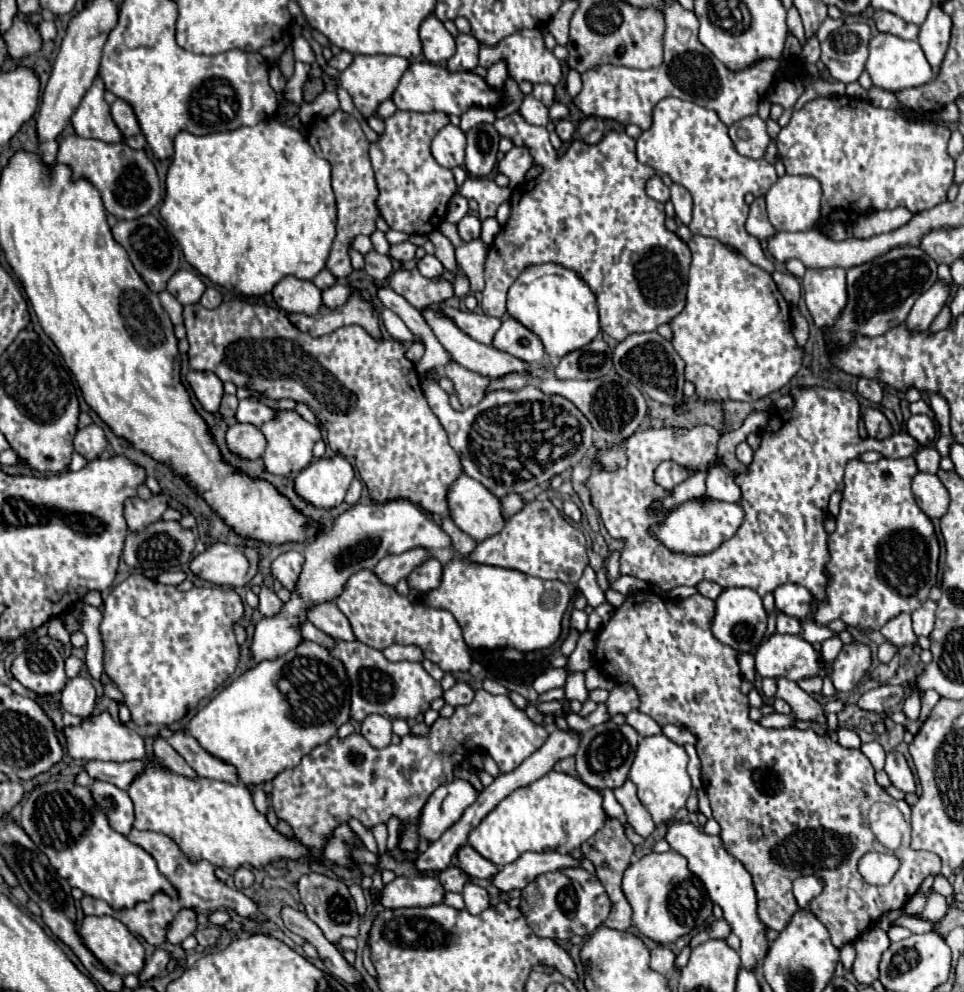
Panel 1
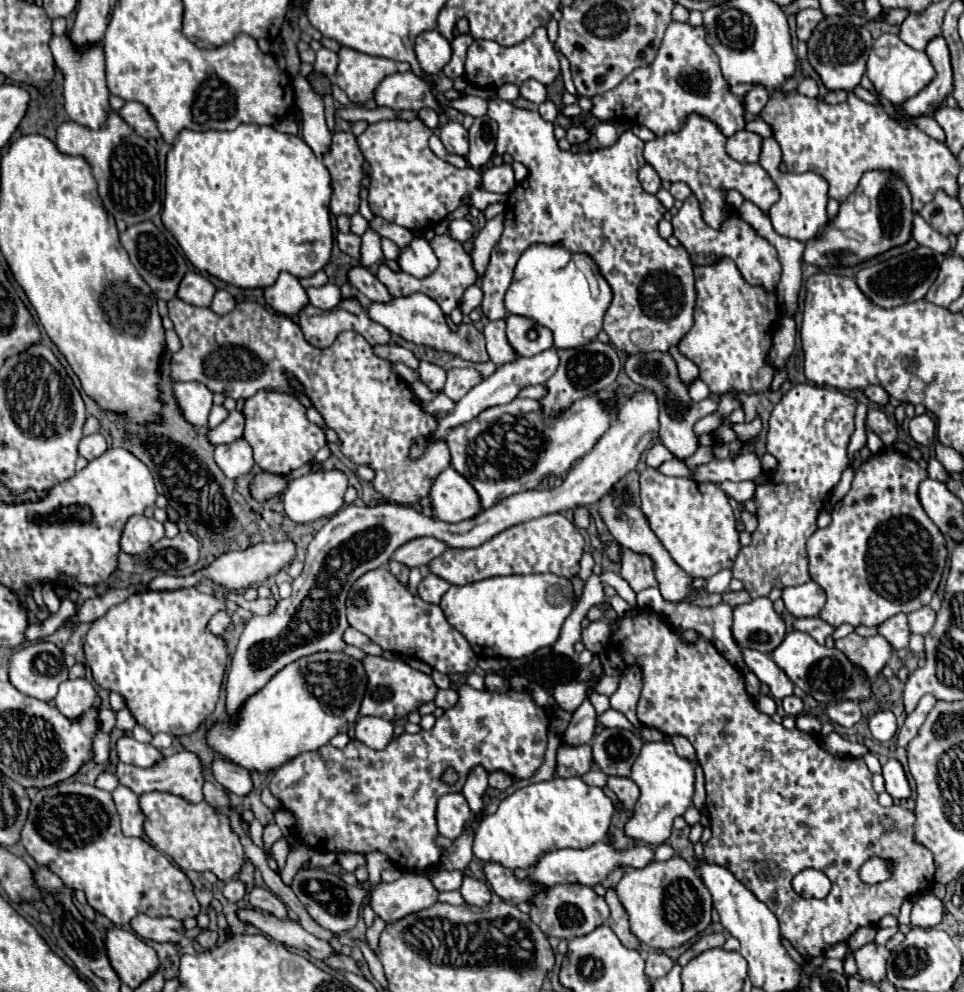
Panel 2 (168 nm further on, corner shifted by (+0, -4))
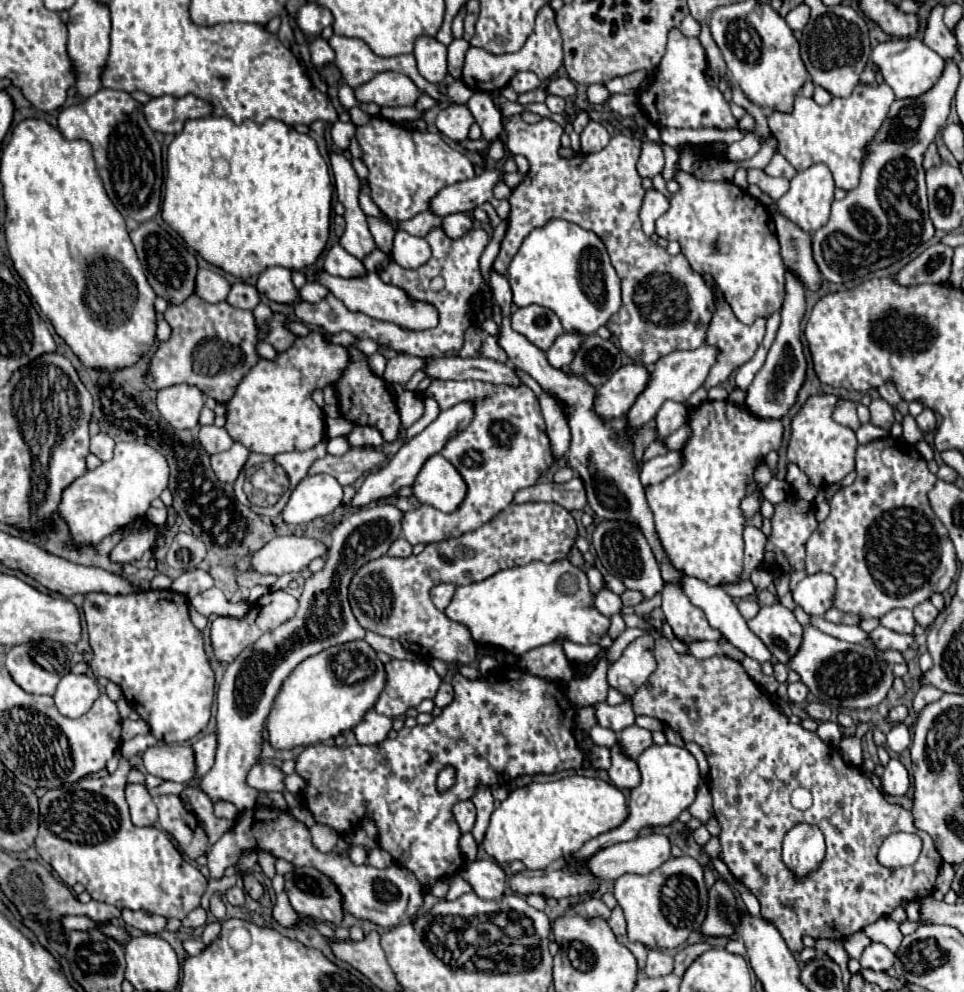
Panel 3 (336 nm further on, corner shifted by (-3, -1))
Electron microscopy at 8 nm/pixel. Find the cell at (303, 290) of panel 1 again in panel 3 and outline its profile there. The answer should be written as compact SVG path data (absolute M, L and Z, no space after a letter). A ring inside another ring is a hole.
M275 266L275 268L267 268L265 272L259 274L257 280L257 290L267 296L273 302L281 302L281 304L289 304L297 298L297 288L291 282L291 272L287 268Z

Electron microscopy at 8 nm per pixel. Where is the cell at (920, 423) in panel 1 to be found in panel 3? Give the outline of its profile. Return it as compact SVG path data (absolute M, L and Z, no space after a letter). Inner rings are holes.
M925 408L925 410L923 410L915 420L917 420L917 424L919 424L919 428L921 428L923 432L935 432L935 428L937 428L935 412L929 410L929 408Z

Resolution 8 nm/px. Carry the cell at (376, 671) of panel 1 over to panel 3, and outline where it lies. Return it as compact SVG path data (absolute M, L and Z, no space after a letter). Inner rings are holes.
M391 660L385 664L387 684L379 696L375 710L389 718L403 716L407 708L417 706L425 698L435 698L439 676L427 662Z

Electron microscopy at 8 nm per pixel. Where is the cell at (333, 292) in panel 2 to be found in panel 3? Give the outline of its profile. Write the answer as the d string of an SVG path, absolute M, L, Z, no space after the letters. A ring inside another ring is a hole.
M307 282L301 290L299 290L299 296L301 300L307 300L307 302L321 302L325 296L329 294L329 290L317 282Z

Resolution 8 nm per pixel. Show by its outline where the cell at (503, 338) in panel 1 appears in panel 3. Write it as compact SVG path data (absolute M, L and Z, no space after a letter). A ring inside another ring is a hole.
M525 306L517 308L511 314L511 328L523 334L531 344L541 350L549 350L559 334L563 334L563 326L555 312L543 306Z

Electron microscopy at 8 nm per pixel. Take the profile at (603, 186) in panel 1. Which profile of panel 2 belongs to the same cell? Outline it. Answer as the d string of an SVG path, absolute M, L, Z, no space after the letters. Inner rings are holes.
M500 97L488 99L488 117L498 124L496 133L496 153L510 154L514 161L525 166L536 166L536 173L530 171L528 177L508 193L506 211L504 211L504 233L498 245L492 251L488 275L482 277L482 313L488 319L504 319L504 293L512 283L514 267L520 255L532 247L534 243L546 245L564 245L570 253L586 253L598 265L600 273L608 281L612 289L612 303L604 315L604 331L610 337L610 343L626 353L638 351L668 351L670 345L678 345L678 341L688 333L692 327L692 311L696 301L694 291L694 275L692 275L692 261L688 251L678 245L670 247L666 239L658 233L658 223L664 217L664 207L656 199L642 189L638 181L638 171L646 163L642 157L644 143L632 133L624 131L612 147L588 151L588 153L570 153L562 151L554 137L554 125L544 121L538 113L518 109Z

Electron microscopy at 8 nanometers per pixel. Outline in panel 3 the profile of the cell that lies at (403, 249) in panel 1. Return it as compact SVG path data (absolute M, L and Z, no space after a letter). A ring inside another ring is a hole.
M371 216L367 218L367 224L369 224L369 232L371 232L373 240L375 240L375 246L377 246L381 252L389 254L389 252L391 252L391 246L393 246L395 228L393 228L391 224L387 224L387 222L379 220L379 218L371 218Z

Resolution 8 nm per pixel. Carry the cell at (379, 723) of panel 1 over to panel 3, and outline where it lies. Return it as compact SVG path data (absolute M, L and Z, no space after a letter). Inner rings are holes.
M369 710L363 720L355 726L355 738L359 744L379 744L387 738L391 730L391 718Z

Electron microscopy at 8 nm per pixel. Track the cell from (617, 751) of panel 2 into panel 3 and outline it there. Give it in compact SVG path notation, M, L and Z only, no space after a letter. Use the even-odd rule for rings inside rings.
M629 726L619 734L619 744L623 746L625 754L631 758L639 758L639 754L653 744L653 736L649 730L643 730L641 726Z

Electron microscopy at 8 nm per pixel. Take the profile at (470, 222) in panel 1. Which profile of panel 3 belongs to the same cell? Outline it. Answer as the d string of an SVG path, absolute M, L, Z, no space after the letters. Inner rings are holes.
M449 214L441 220L441 228L449 238L461 238L471 230L471 220L465 214Z

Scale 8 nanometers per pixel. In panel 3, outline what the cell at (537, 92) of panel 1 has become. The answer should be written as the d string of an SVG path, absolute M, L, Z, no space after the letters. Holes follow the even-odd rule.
M519 72L519 74L515 74L515 78L511 78L509 84L513 86L513 90L517 94L523 94L523 92L537 90L541 86L541 80L533 72Z

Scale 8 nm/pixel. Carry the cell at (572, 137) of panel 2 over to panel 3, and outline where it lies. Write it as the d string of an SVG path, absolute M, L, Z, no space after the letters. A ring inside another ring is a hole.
M589 120L589 124L585 126L585 130L581 134L581 150L583 150L583 154L603 150L607 146L609 138L611 138L611 134L607 132L607 128L603 124Z

